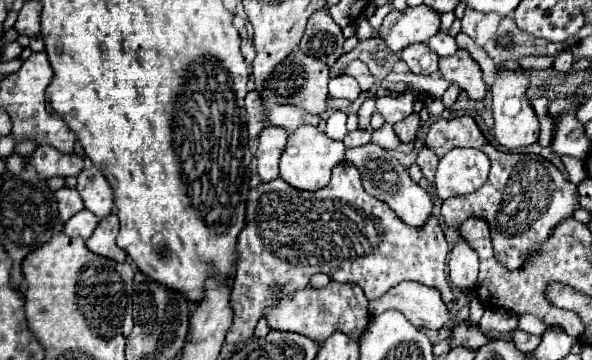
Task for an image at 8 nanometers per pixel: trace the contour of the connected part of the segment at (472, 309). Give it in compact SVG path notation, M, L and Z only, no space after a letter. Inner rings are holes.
M473 298L471 304L469 304L469 324L471 326L477 326L479 318L483 316L483 310L485 310L485 306L477 298Z

